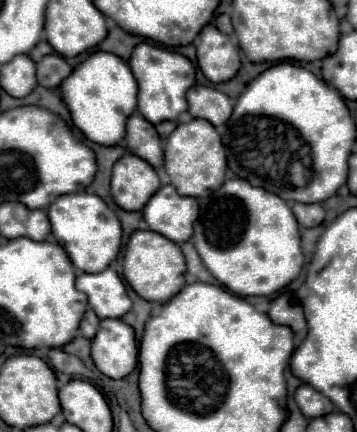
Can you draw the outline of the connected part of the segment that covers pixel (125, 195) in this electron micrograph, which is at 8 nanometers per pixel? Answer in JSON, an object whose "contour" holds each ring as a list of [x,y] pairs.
{"contour":[[[127,154],[113,166],[111,196],[119,208],[135,212],[143,210],[149,198],[157,192],[159,178],[151,164],[145,164],[139,156]]]}

